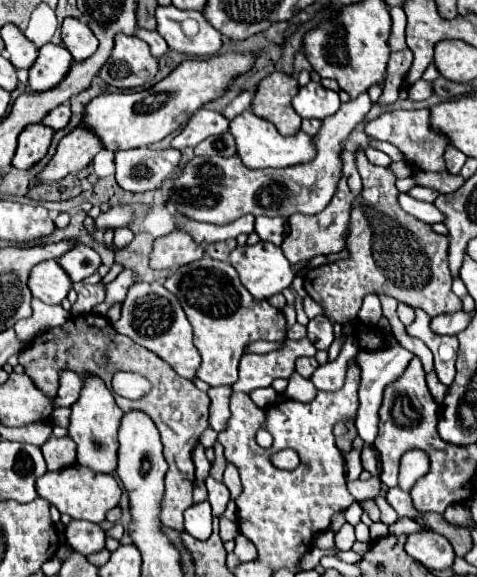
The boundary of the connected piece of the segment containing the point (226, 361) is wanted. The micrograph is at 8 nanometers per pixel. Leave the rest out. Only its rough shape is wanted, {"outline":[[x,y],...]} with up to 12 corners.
{"outline":[[204,256],[166,278],[194,328],[198,378],[234,384],[248,344],[286,338],[236,268]]}

